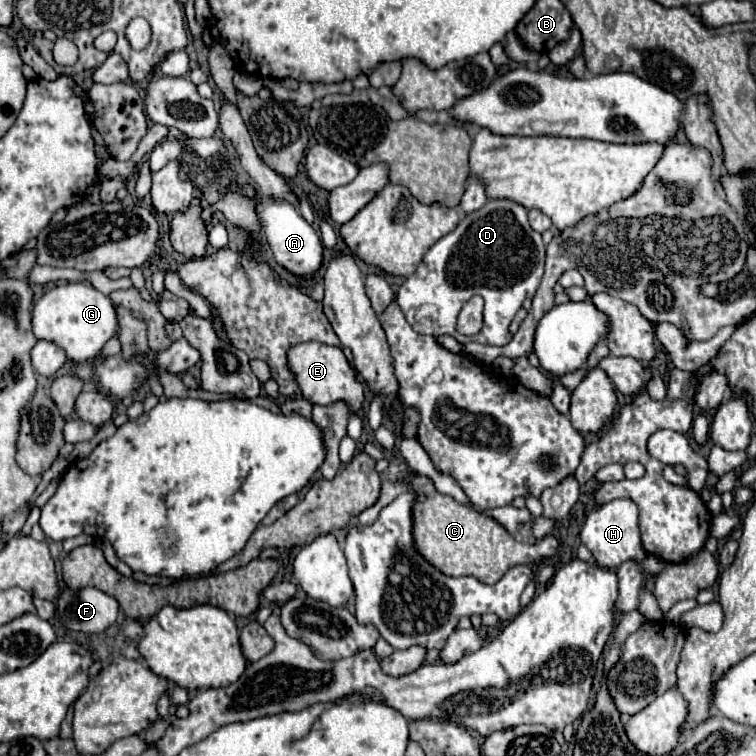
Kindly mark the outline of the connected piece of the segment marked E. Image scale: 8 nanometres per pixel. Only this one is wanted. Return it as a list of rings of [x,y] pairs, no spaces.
[[[306,341],[288,349],[288,367],[294,375],[304,399],[316,405],[330,405],[330,401],[346,401],[350,409],[358,411],[364,401],[364,387],[354,367],[346,361],[340,347],[330,347],[318,341]]]

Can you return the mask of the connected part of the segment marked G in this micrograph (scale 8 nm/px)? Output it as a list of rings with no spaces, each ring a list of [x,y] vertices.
[[[62,283],[48,289],[32,309],[32,331],[36,339],[46,339],[62,347],[72,361],[92,359],[102,345],[116,335],[118,319],[110,299],[90,283]]]

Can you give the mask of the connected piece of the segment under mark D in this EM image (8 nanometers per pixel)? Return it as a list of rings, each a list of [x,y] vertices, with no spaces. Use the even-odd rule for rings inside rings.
[[[490,199],[430,247],[418,269],[400,285],[396,301],[414,331],[432,337],[452,335],[464,345],[464,335],[456,331],[458,313],[474,295],[480,295],[484,299],[484,325],[480,333],[466,339],[502,347],[512,339],[510,323],[524,299],[534,297],[542,273],[544,243],[542,235],[530,227],[528,211],[510,199]]]

